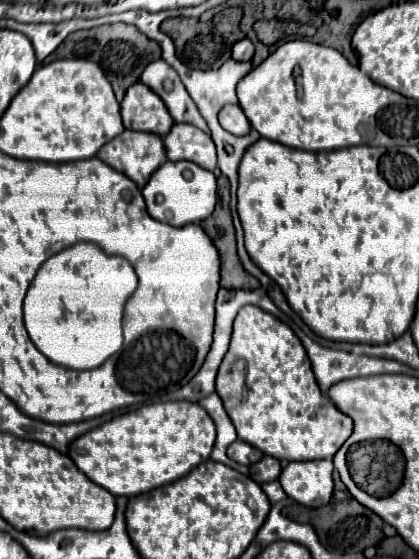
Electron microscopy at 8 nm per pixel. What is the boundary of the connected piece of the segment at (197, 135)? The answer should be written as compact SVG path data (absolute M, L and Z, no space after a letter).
M173 124L165 136L165 150L169 160L191 160L207 170L217 166L215 144L209 134L191 124Z

